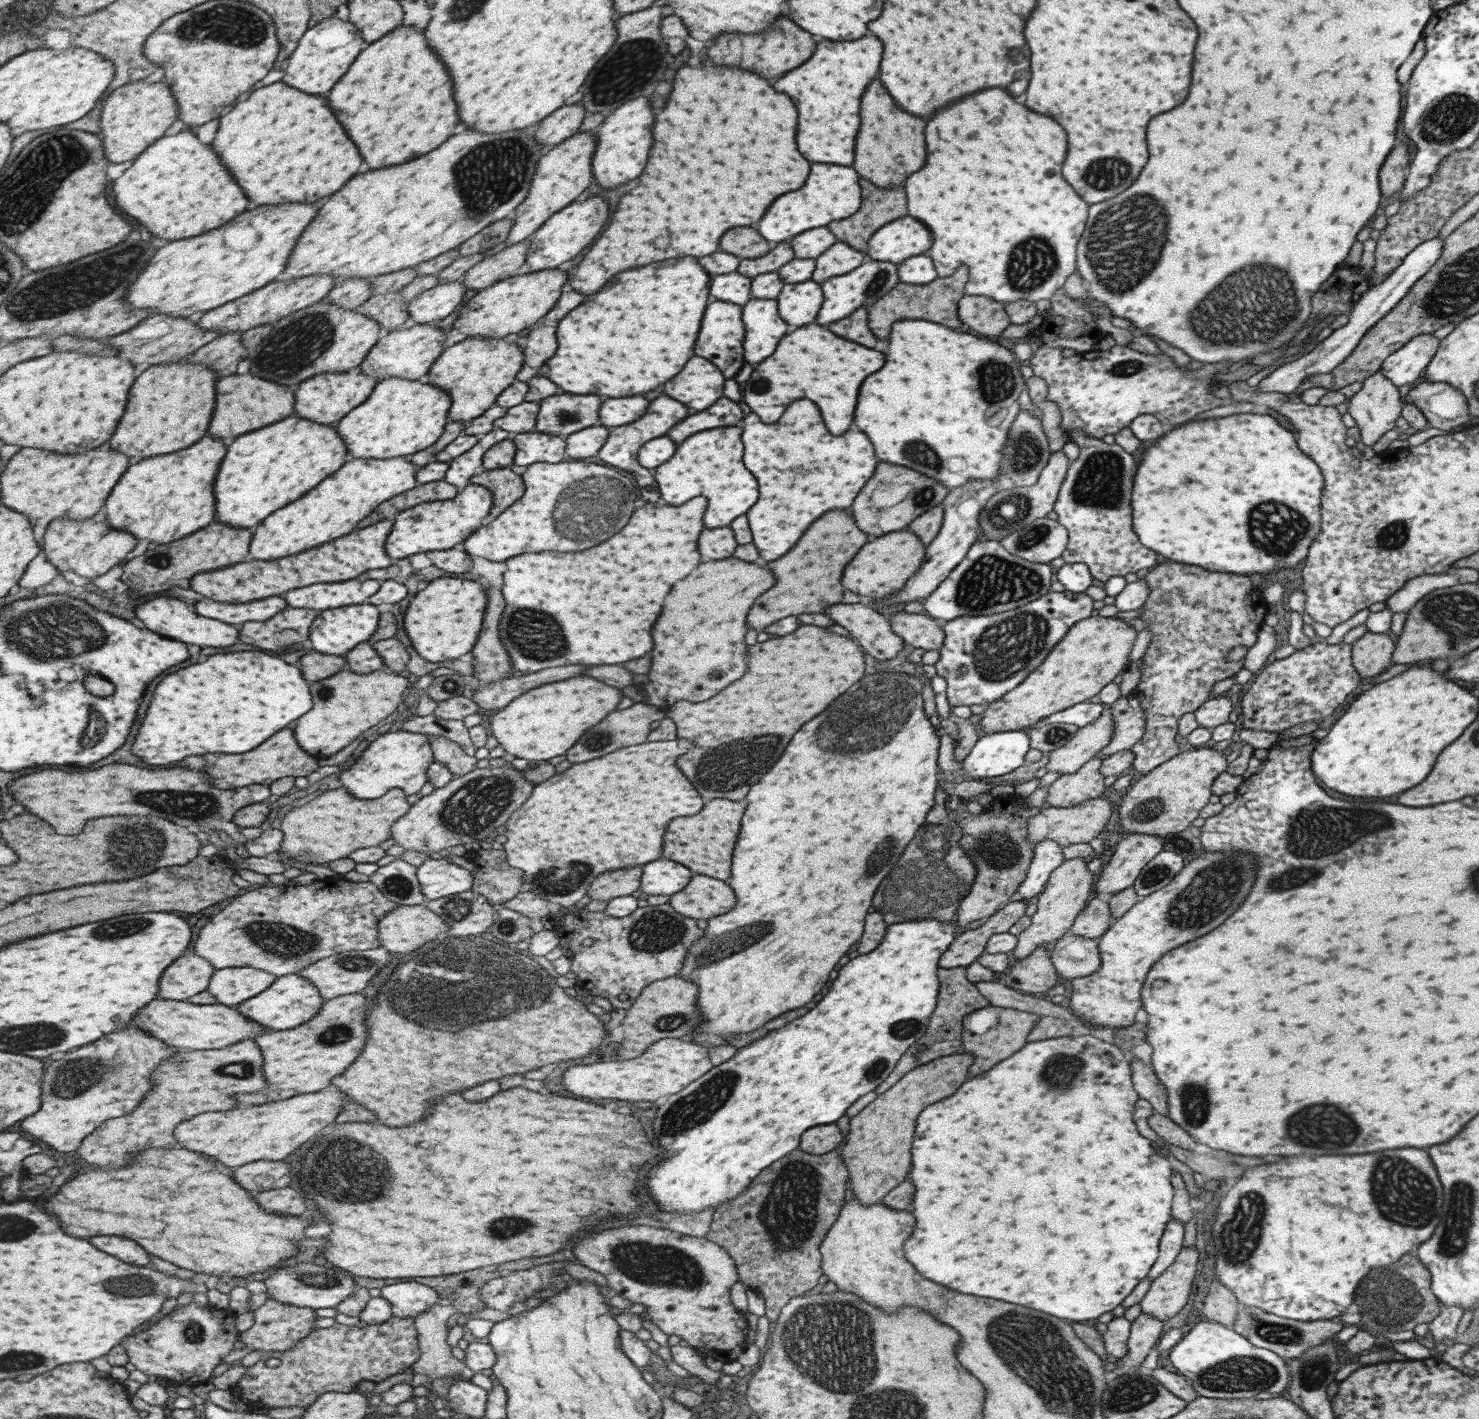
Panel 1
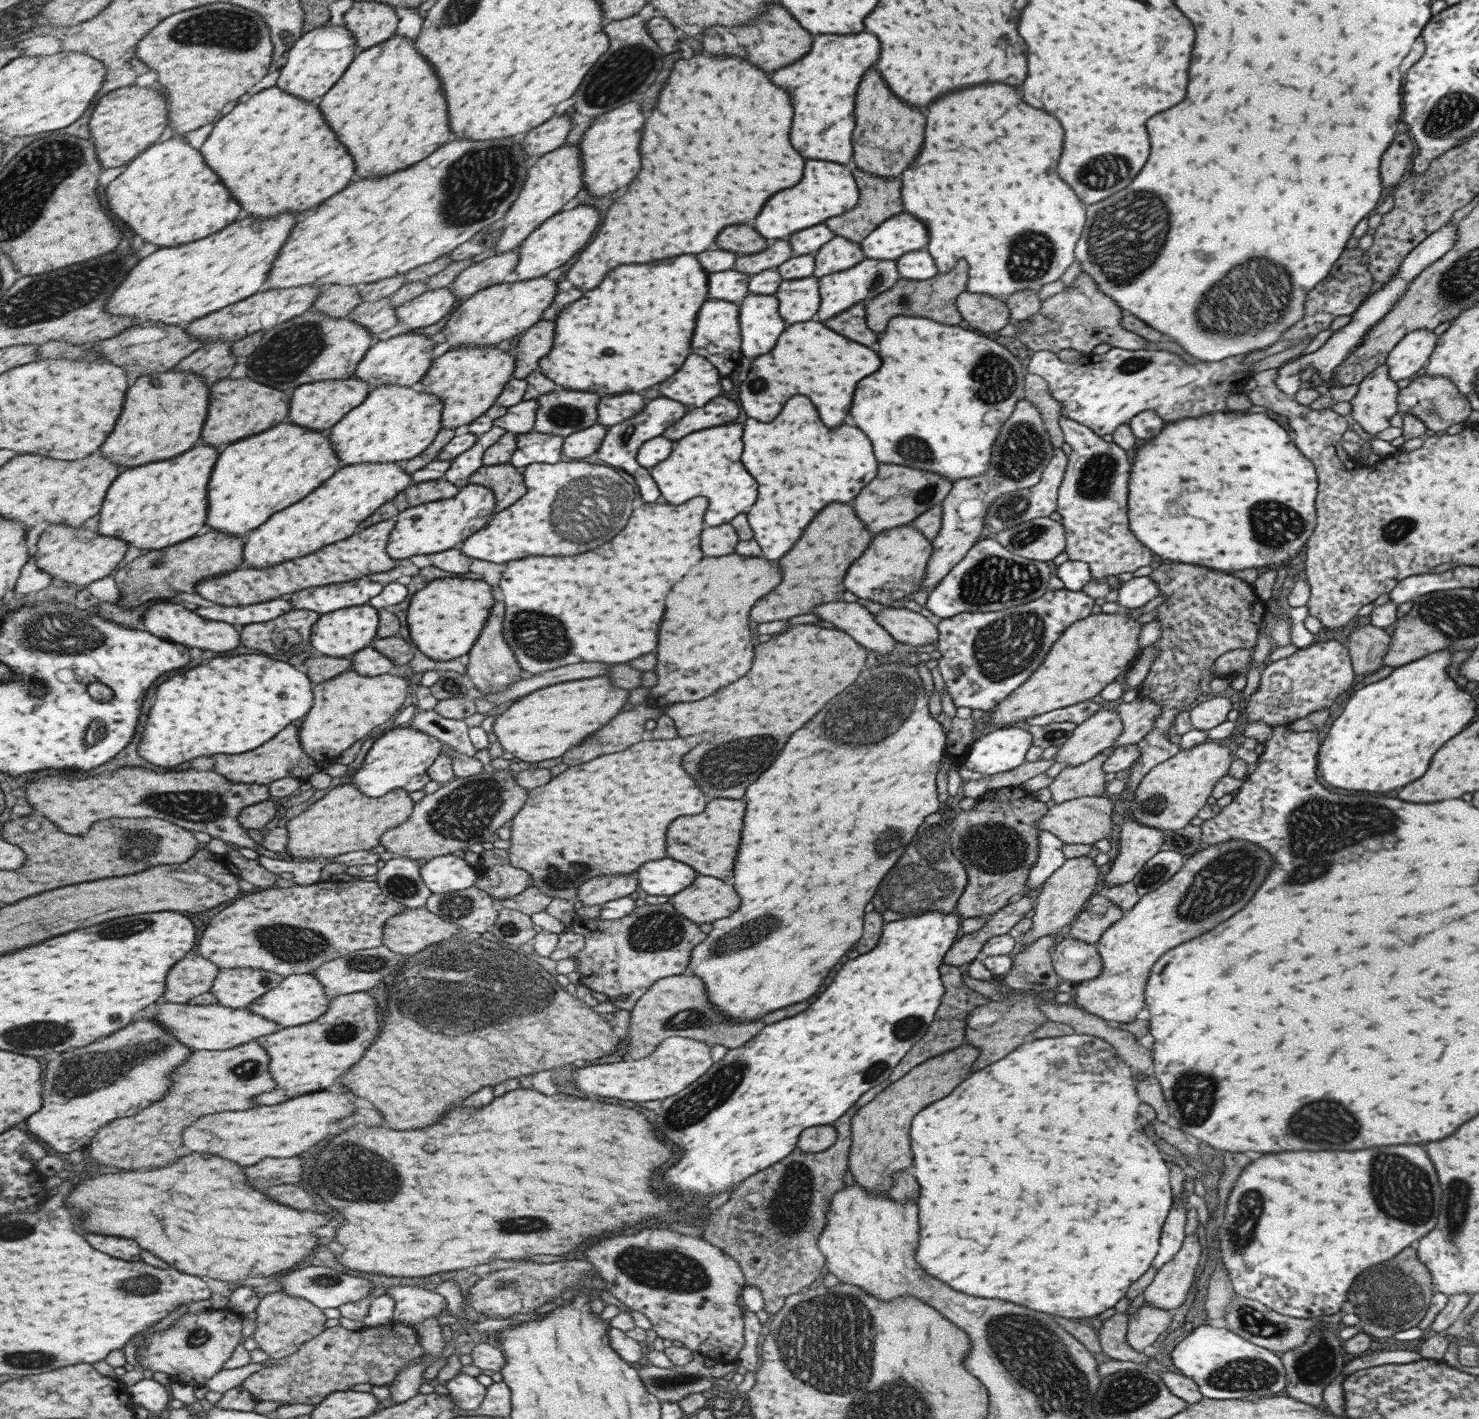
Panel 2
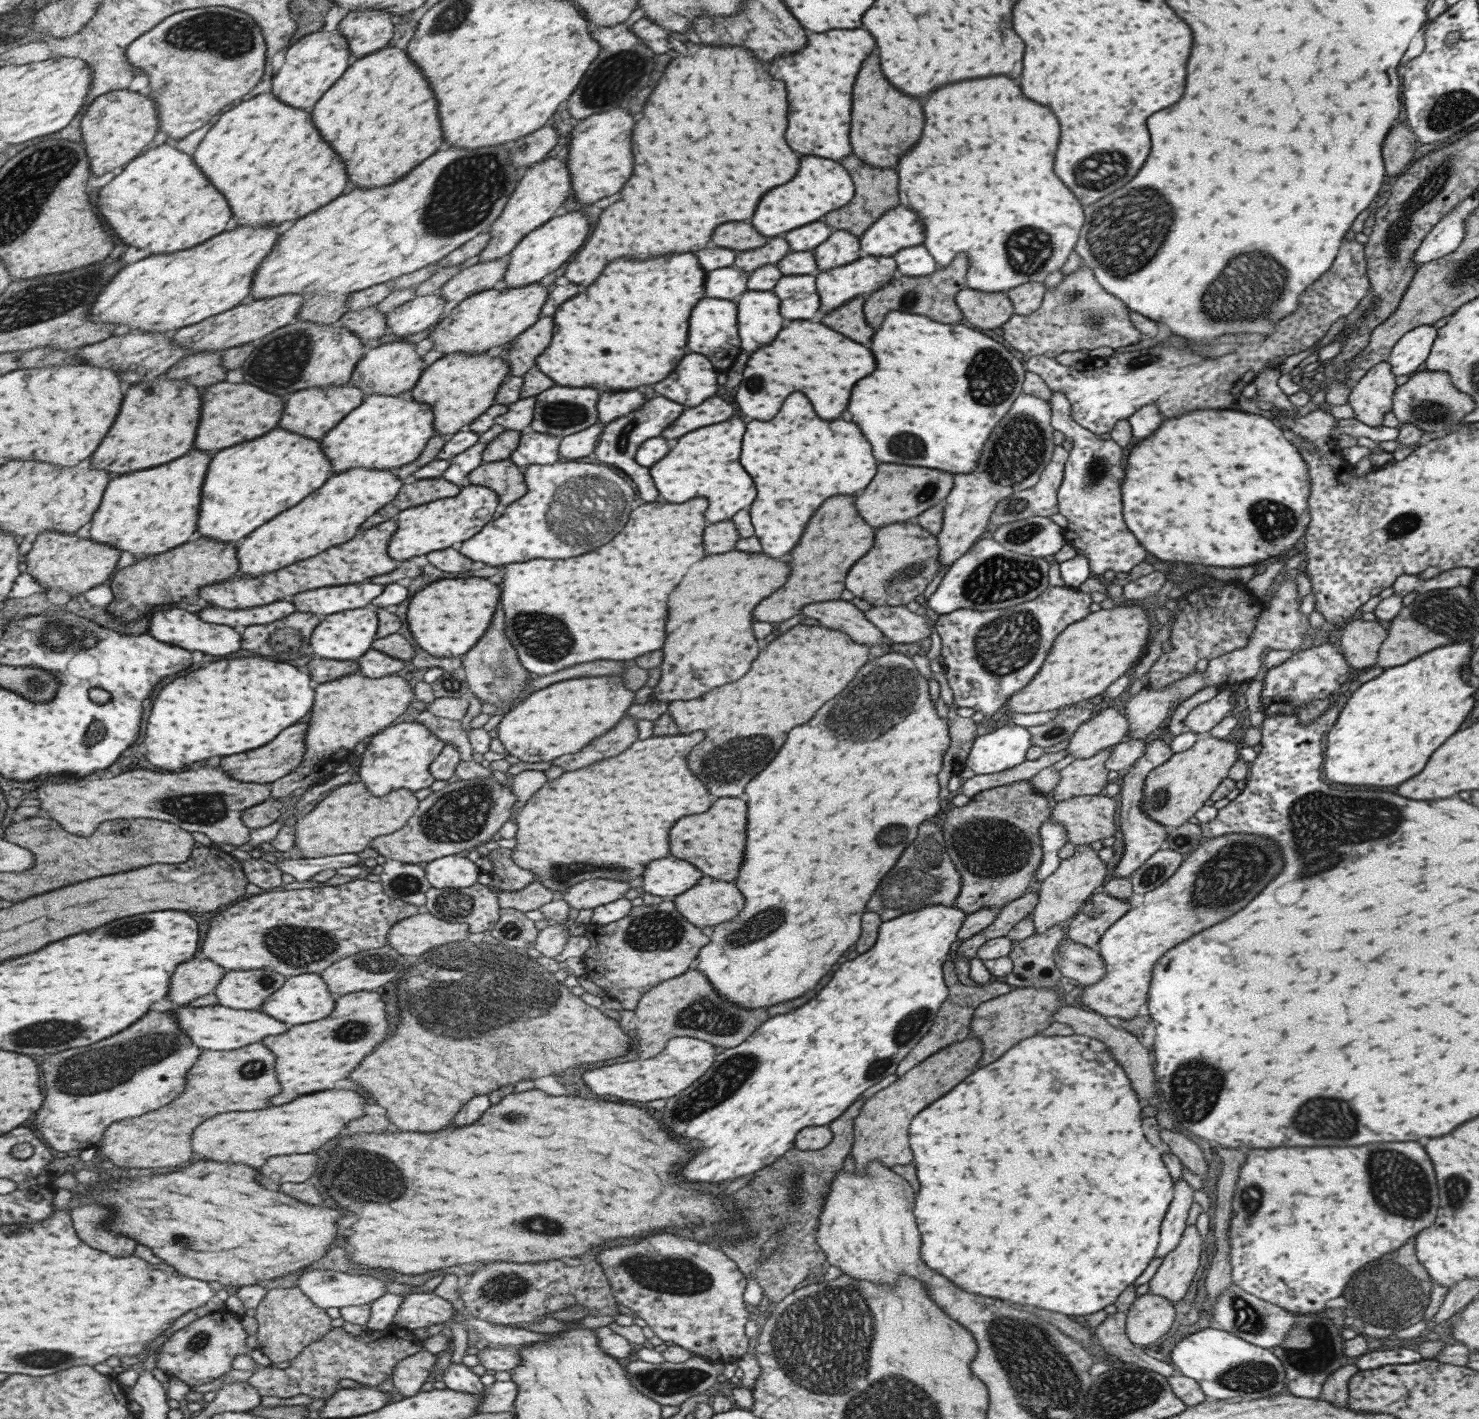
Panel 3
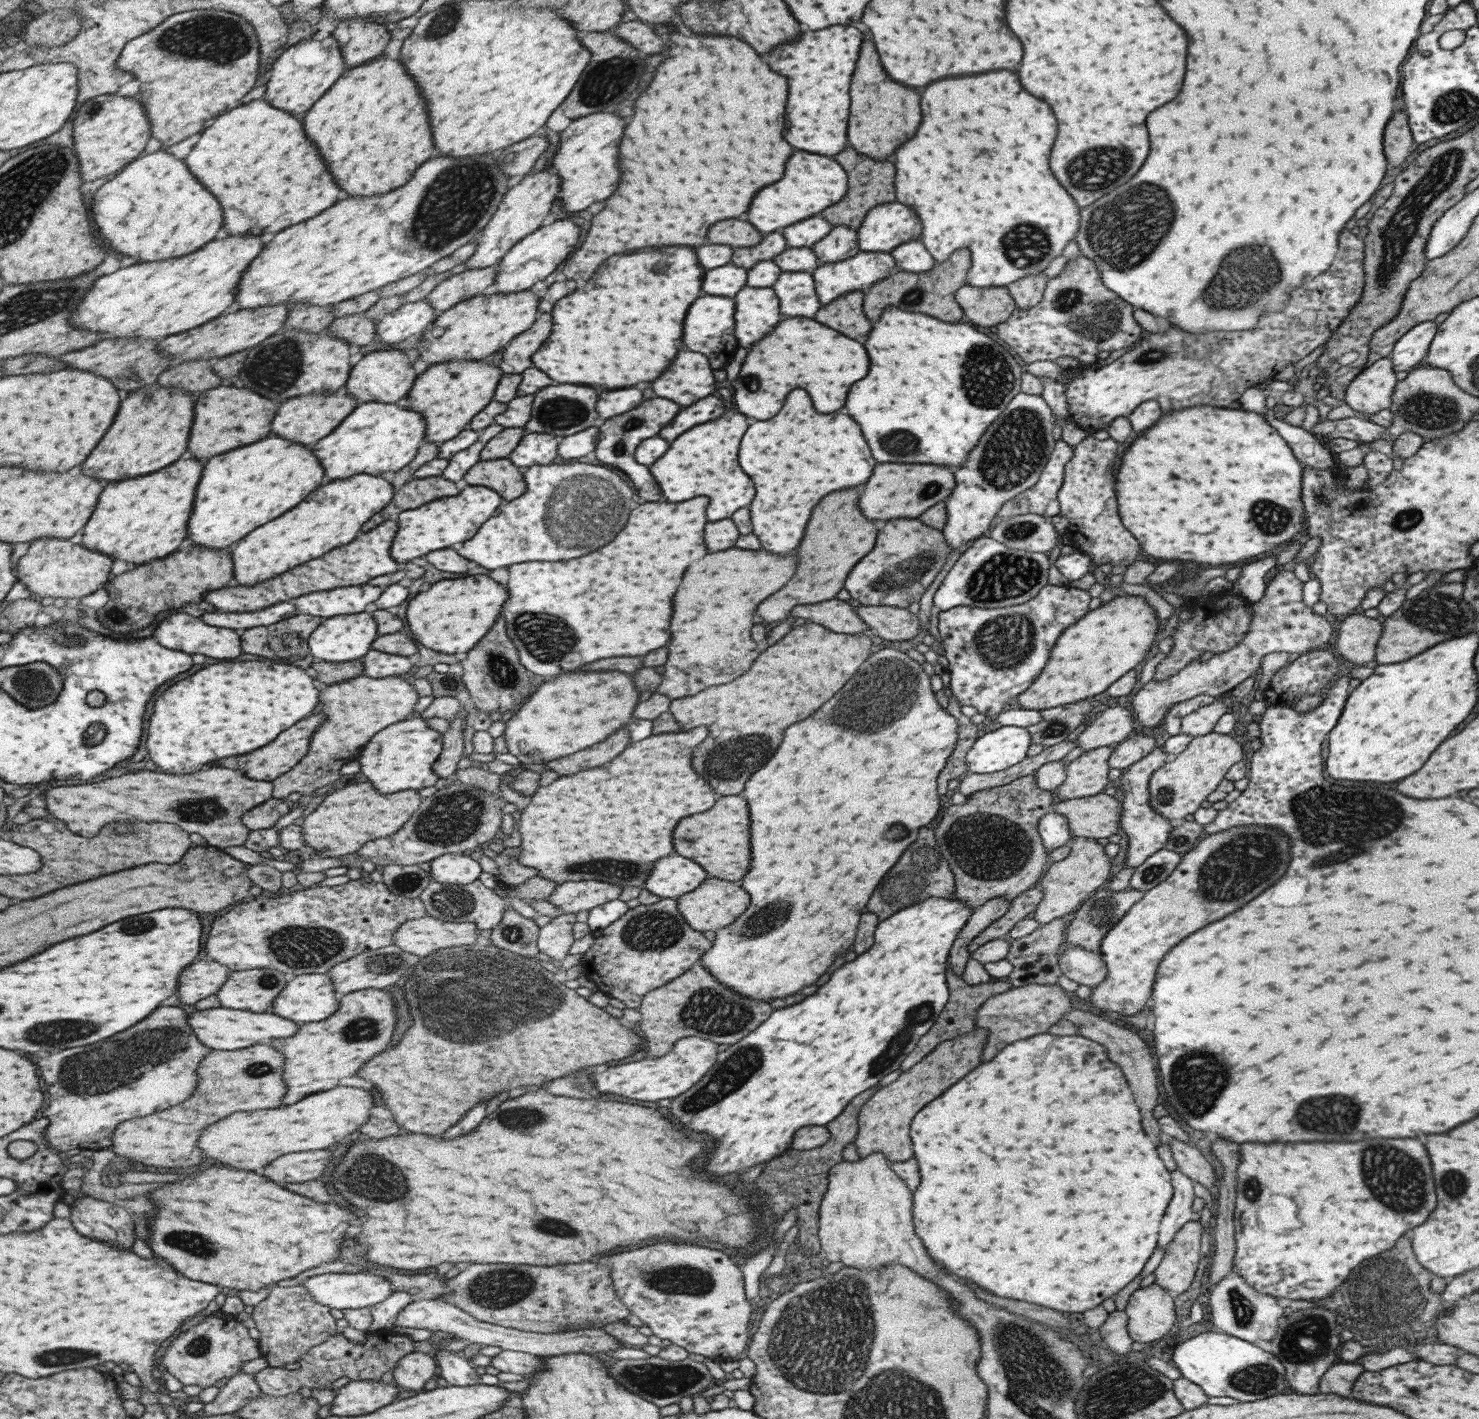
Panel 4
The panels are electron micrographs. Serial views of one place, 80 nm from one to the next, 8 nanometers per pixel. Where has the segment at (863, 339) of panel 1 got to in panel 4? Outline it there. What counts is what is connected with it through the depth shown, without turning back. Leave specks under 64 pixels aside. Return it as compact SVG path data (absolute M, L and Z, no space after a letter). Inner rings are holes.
M863 291L846 292L821 306L815 312L815 322L841 332L847 338L865 336L869 330L869 320L861 312Z

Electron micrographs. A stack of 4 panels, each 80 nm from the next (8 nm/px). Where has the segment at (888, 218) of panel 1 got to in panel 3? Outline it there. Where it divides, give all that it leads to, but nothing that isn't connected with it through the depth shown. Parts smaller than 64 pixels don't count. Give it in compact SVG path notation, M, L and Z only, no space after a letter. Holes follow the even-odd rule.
M853 153L847 158L841 158L840 162L849 173L853 181L854 193L851 200L846 205L825 213L821 220L831 230L845 230L850 235L861 236L867 228L871 226L876 218L879 218L883 212L894 209L899 206L897 198L897 174L889 169L871 168L871 165L865 164Z

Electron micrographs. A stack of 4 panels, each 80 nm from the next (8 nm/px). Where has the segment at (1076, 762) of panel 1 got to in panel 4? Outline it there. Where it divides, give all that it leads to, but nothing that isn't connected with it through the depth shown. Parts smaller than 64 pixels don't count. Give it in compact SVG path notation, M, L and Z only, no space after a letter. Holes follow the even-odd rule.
M1113 706L1105 708L1102 712L1093 716L1087 727L1076 737L1076 746L1081 750L1093 750L1094 748L1112 745L1125 740L1127 734L1135 728L1131 711Z

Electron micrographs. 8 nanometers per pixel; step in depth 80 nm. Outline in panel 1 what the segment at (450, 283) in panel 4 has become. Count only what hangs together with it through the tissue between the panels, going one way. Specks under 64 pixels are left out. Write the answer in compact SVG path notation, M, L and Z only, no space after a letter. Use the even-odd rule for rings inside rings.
M528 239L507 246L494 255L476 262L462 274L461 281L467 290L481 290L509 278L526 257Z

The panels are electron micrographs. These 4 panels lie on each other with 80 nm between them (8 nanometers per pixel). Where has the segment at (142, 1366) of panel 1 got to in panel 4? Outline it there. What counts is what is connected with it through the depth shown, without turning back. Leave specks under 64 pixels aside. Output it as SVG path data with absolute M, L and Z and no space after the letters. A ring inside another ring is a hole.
M224 1313L222 1318L213 1314L197 1325L187 1329L172 1341L162 1357L161 1364L173 1376L180 1379L184 1386L220 1386L221 1383L241 1373L245 1362L262 1356L259 1340L249 1336L247 1326L243 1326L233 1315Z

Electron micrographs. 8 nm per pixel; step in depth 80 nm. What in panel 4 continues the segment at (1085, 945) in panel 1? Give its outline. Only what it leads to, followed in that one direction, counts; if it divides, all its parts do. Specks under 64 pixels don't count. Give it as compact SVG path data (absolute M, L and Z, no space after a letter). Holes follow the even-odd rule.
M1077 946L1065 947L1058 956L1058 965L1065 978L1081 986L1093 988L1106 976L1106 964L1099 953Z

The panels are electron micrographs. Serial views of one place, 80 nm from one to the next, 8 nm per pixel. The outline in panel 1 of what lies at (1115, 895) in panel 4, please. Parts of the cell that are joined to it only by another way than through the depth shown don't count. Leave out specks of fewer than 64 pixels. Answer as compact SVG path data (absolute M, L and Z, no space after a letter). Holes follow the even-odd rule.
M1095 896L1079 911L1068 932L1071 935L1097 940L1112 924L1108 903Z

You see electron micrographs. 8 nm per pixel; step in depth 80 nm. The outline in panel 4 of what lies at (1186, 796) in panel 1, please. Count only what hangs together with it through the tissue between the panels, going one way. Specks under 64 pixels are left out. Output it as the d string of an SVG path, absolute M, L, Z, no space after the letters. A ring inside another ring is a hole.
M1211 731L1203 736L1191 737L1179 754L1169 758L1163 766L1151 773L1148 791L1151 808L1163 818L1177 823L1199 807L1206 796L1224 779L1225 773L1244 758L1241 746L1228 734Z

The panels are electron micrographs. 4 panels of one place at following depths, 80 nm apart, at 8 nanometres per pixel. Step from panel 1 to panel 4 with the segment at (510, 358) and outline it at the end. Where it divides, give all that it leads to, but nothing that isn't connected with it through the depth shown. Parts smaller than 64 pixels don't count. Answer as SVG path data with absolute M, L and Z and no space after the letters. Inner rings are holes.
M483 359L446 360L417 375L413 388L399 405L408 405L410 410L422 414L422 420L426 423L425 442L441 444L459 434L463 426L491 402L502 374L498 366Z

